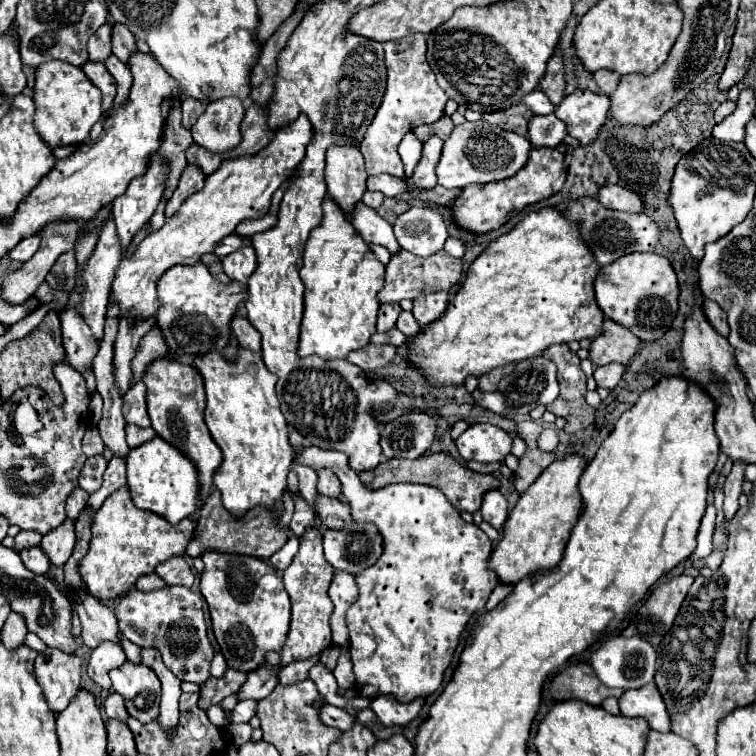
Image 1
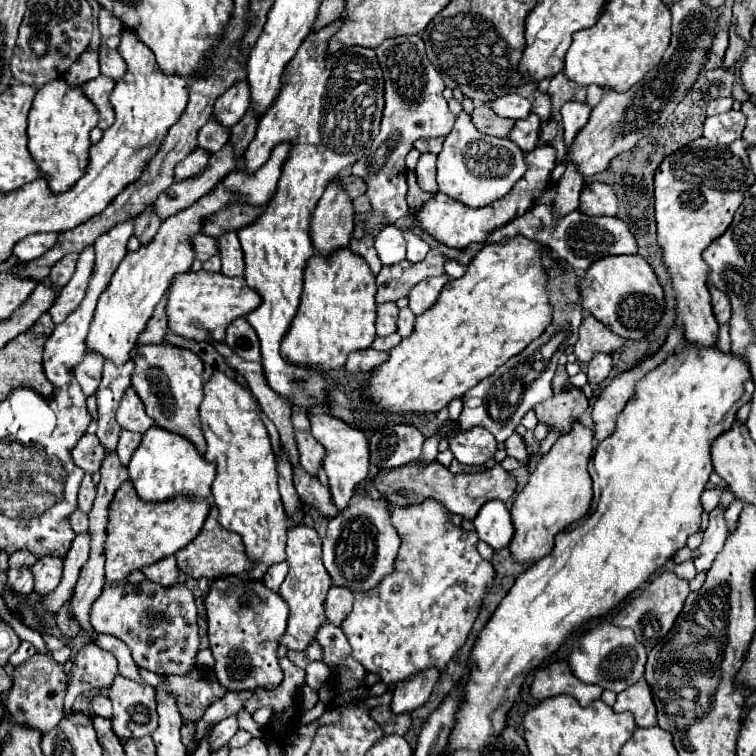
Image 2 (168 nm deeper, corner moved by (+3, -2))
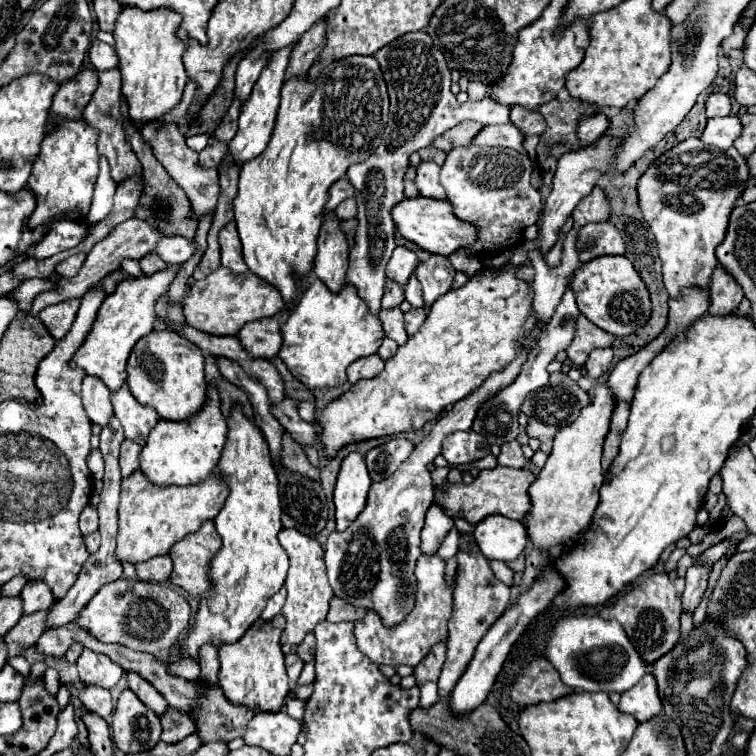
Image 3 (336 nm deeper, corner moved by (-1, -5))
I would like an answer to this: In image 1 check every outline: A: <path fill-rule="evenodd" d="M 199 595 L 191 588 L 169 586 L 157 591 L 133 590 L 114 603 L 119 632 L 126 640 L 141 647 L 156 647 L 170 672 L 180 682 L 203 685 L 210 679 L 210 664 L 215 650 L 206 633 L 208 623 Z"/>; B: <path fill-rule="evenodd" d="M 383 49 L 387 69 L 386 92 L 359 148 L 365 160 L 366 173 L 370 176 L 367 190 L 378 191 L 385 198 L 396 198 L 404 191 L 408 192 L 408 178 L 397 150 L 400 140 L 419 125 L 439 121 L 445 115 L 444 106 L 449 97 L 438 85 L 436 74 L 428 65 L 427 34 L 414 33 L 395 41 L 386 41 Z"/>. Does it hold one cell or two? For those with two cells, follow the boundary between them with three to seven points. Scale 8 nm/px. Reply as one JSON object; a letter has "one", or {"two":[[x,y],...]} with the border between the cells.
{"A":"one","B":{"two":[[404,176],[394,177],[391,174],[381,172],[370,177]]}}

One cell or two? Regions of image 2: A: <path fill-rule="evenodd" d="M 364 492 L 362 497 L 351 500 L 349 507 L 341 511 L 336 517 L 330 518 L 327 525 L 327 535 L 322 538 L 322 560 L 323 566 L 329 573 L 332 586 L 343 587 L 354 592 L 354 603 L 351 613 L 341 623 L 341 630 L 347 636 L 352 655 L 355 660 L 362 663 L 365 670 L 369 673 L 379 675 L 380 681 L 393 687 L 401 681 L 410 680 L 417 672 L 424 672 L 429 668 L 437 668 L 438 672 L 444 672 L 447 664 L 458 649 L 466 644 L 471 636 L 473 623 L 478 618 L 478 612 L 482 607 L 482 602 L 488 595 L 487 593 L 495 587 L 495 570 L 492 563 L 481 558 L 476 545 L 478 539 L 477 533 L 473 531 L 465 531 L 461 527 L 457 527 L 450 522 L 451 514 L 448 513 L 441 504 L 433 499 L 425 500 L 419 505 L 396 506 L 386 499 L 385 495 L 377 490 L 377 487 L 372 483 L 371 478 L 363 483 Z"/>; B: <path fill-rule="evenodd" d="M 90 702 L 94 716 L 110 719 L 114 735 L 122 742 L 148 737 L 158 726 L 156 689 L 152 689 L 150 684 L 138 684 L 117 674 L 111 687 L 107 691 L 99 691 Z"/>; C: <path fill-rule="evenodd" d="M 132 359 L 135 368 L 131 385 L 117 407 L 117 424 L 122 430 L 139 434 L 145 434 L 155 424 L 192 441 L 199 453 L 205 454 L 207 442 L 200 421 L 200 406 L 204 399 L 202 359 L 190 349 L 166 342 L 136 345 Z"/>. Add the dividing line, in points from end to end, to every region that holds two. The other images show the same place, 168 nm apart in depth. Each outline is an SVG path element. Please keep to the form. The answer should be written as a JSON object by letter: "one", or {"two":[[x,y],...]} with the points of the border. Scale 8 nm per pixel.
{"A":{"two":[[393,505],[390,521],[401,537],[393,569],[373,588],[354,592]]},"B":{"two":[[107,691],[106,693],[111,702],[111,719]]},"C":{"two":[[129,386],[140,398],[144,410],[153,419],[154,423]]}}

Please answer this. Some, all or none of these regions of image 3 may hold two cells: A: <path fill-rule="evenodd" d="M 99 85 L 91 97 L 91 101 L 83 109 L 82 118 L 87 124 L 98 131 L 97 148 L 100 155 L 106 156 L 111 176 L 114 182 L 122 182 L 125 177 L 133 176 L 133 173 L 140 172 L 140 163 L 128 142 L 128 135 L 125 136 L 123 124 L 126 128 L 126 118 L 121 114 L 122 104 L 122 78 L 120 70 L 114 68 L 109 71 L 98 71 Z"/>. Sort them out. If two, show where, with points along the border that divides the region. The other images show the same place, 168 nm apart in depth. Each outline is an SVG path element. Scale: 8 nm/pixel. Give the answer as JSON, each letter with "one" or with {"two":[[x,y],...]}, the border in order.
{"A":"one"}

